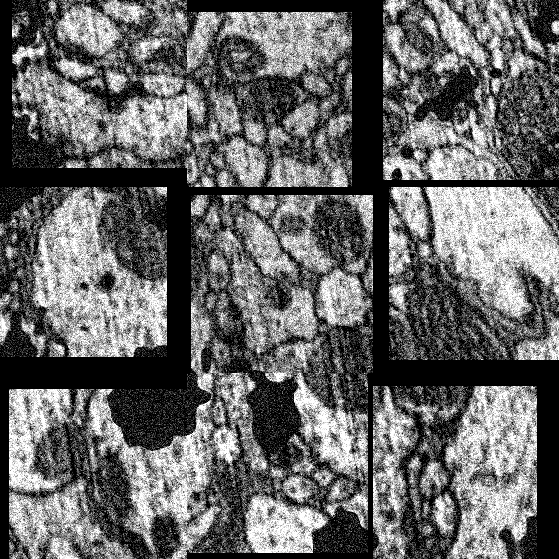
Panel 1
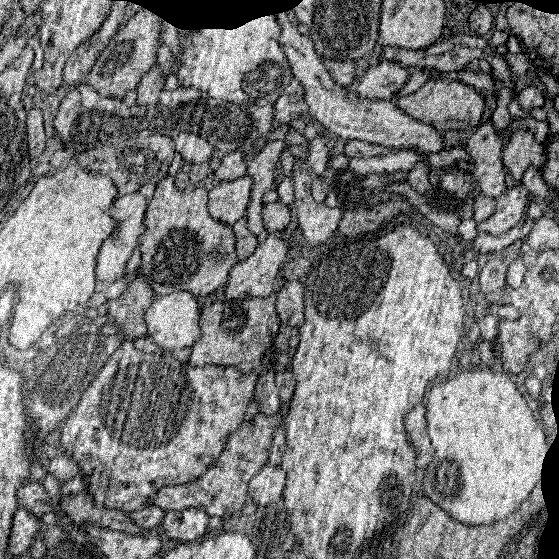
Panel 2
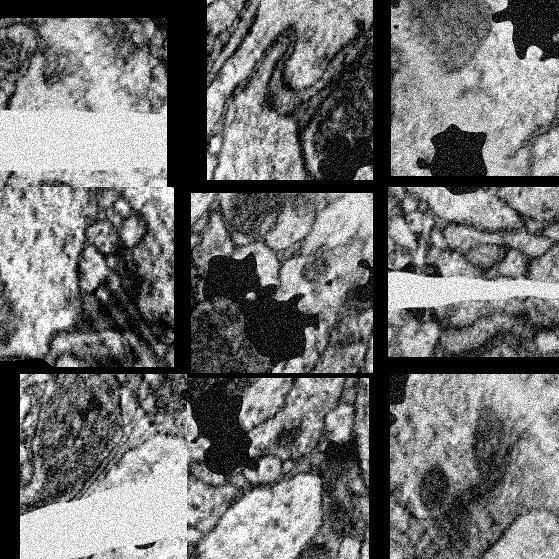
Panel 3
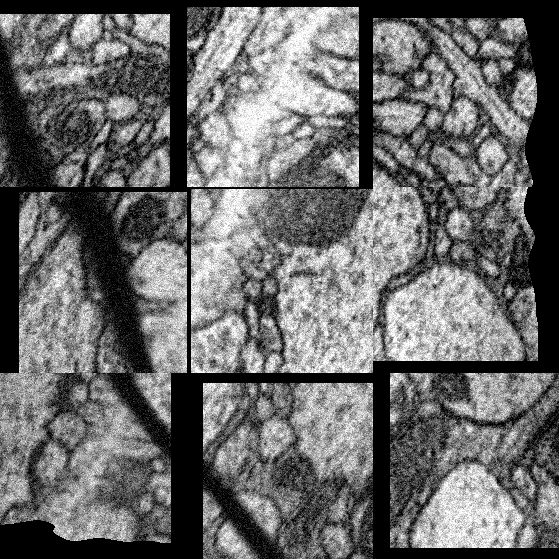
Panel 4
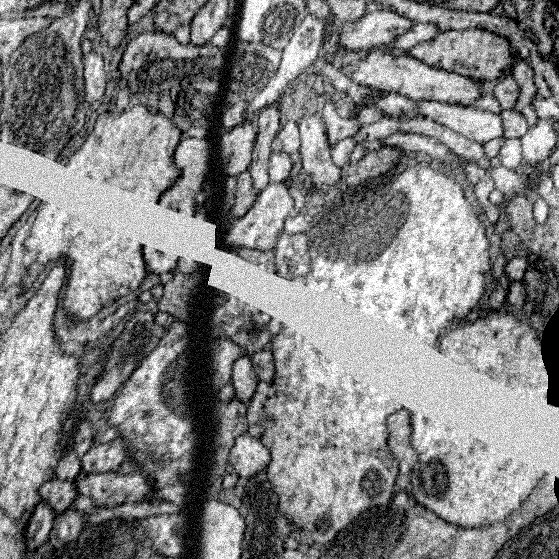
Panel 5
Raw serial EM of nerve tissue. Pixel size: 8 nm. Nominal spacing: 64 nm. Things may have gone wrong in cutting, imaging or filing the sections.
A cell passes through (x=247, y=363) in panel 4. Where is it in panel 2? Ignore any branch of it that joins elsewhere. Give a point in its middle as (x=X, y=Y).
(x=267, y=400)

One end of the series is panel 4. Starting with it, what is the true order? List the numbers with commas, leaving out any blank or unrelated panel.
4, 5, 2, 3, 1

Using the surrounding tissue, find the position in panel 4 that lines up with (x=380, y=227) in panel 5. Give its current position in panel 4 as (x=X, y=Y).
(x=339, y=212)

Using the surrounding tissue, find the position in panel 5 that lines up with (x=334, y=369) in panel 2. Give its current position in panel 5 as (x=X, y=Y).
(x=316, y=362)

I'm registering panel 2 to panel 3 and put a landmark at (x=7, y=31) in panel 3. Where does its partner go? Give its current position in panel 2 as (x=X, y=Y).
(x=143, y=140)

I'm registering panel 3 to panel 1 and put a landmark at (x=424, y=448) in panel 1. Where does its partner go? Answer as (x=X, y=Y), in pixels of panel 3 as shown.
(x=115, y=207)

